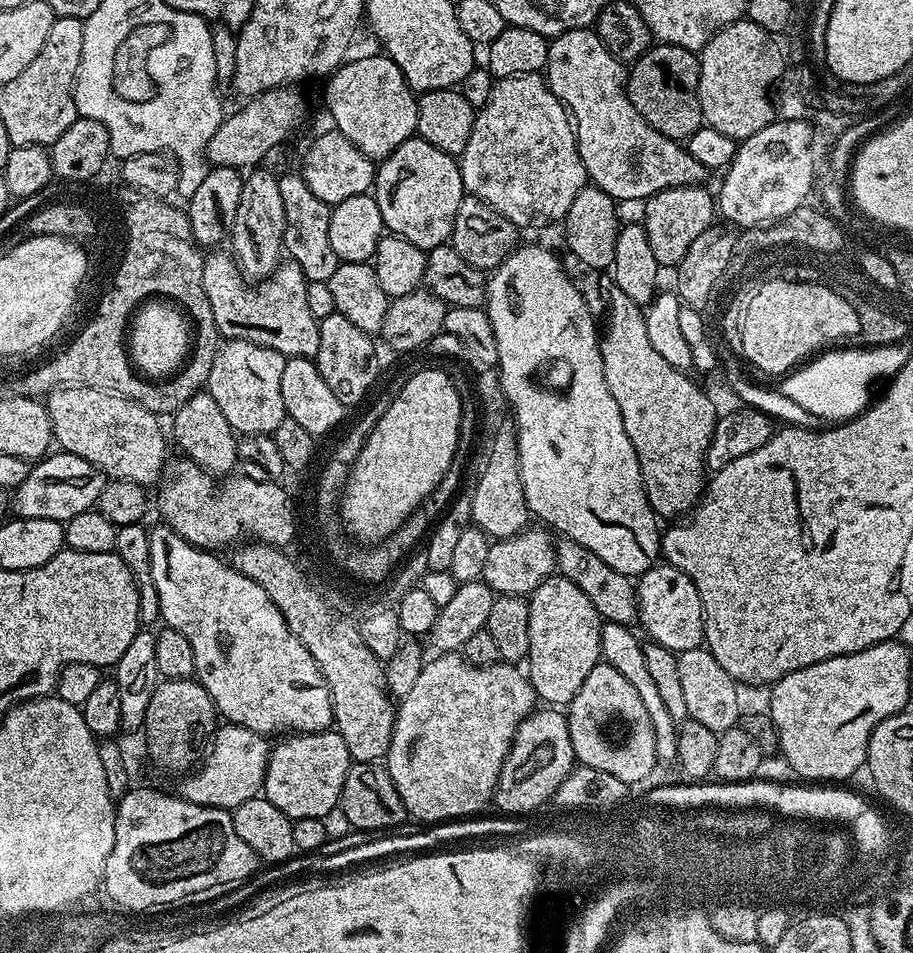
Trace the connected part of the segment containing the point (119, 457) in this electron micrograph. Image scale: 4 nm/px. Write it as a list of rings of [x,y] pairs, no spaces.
[[[57,388],[48,393],[46,407],[55,443],[65,452],[86,458],[86,462],[100,469],[105,477],[152,486],[165,475],[170,440],[165,425],[164,428],[160,425],[161,417],[146,410],[146,406],[138,406],[138,402],[115,396],[113,392]]]

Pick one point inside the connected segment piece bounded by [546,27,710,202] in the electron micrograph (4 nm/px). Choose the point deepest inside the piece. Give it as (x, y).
(625, 157)

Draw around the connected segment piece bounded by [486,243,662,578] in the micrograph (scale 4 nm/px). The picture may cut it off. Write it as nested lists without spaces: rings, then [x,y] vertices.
[[[523,244],[513,248],[512,253],[487,277],[486,311],[490,318],[490,326],[494,326],[496,364],[498,365],[500,381],[504,387],[504,399],[509,405],[512,403],[512,412],[516,415],[514,431],[518,454],[520,455],[522,490],[526,494],[528,511],[535,519],[537,516],[541,520],[537,520],[541,525],[547,526],[563,539],[578,542],[578,546],[586,546],[586,550],[594,550],[594,554],[598,554],[598,558],[602,558],[602,562],[606,562],[606,566],[614,566],[614,570],[618,570],[630,578],[639,578],[645,572],[650,571],[661,559],[660,537],[662,528],[661,525],[656,525],[658,517],[648,501],[648,495],[642,482],[642,470],[638,466],[638,454],[634,454],[630,434],[626,434],[626,426],[622,422],[622,410],[618,410],[618,402],[614,402],[614,394],[610,394],[610,386],[606,386],[606,374],[600,353],[597,317],[596,320],[592,317],[592,312],[588,309],[583,294],[576,289],[575,282],[568,277],[563,262],[550,249],[543,248],[540,244]]]

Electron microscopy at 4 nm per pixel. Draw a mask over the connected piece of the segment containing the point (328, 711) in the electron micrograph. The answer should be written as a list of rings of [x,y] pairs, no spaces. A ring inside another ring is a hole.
[[[153,527],[148,537],[150,570],[154,574],[154,587],[158,589],[160,619],[190,642],[194,650],[195,679],[199,680],[206,694],[210,694],[217,713],[227,723],[246,726],[265,738],[277,734],[329,731],[333,727],[332,699],[326,678],[310,650],[298,642],[270,594],[231,563],[224,561],[223,564],[215,551],[186,542],[174,534],[172,528],[159,527]]]

